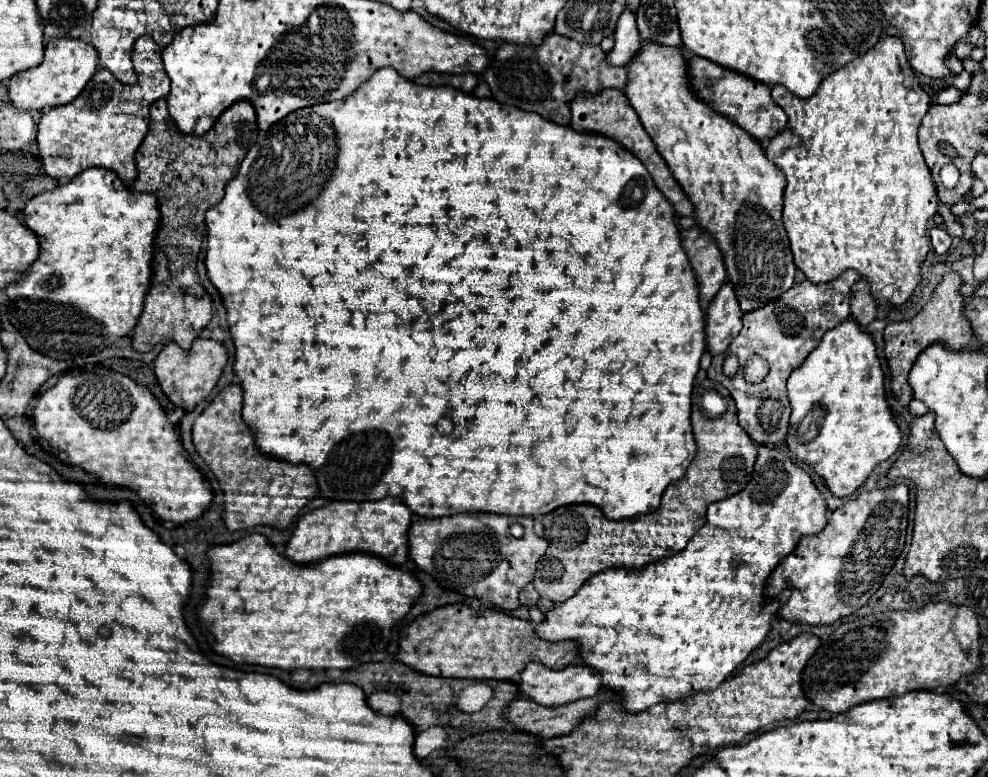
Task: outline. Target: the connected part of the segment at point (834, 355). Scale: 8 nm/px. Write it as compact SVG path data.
M851 317L825 333L805 363L791 373L787 395L791 417L785 445L797 461L807 463L823 479L835 497L853 495L869 473L899 449L901 431L885 399L875 343Z

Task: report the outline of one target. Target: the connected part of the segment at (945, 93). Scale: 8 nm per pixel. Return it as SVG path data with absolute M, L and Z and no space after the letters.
M947 87L947 89L939 91L939 93L931 99L931 103L933 103L933 105L951 105L951 103L959 101L961 95L963 95L963 93L961 93L959 89L955 89L955 87Z

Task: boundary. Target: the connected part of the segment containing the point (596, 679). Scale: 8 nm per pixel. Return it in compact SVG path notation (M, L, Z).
M529 663L521 671L521 675L517 679L517 687L519 687L521 697L525 697L525 699L531 699L545 707L557 707L557 705L565 705L565 703L571 703L577 699L595 697L601 689L601 675L587 665L569 665L561 671L553 671L553 669L547 669L545 665Z

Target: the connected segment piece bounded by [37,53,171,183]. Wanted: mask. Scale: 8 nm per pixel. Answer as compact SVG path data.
M161 53L157 61L133 61L133 65L139 77L135 85L123 85L107 69L99 69L75 101L53 107L49 113L41 115L37 125L37 149L49 177L71 181L89 167L103 167L113 171L123 183L137 179L135 151L147 133L149 105L167 97L171 81L163 69Z

